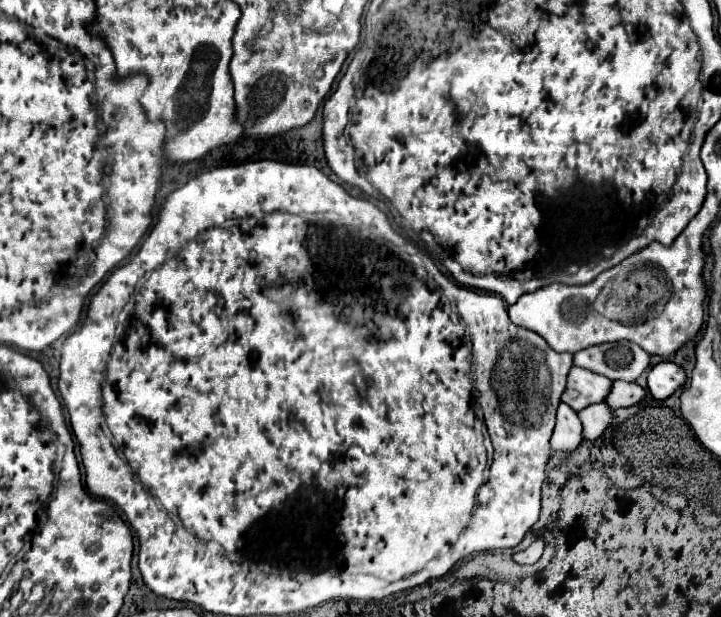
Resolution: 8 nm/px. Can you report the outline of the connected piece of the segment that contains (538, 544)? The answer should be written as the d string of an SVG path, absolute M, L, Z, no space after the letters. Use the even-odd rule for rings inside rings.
M535 540L527 550L513 554L513 560L517 564L535 564L541 558L543 550L545 550L545 542L543 540Z

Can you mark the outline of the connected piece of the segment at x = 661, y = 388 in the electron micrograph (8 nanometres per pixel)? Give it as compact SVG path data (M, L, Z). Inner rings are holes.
M663 360L657 366L653 366L653 370L649 372L647 388L655 400L667 400L677 388L685 384L685 380L687 376L681 366L677 366L675 362Z

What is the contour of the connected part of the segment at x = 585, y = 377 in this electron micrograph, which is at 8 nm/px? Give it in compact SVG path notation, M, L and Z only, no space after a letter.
M571 368L571 374L567 378L567 388L563 392L563 402L569 404L575 412L597 404L597 402L605 402L605 398L611 392L613 382L601 374L589 372L585 368Z

